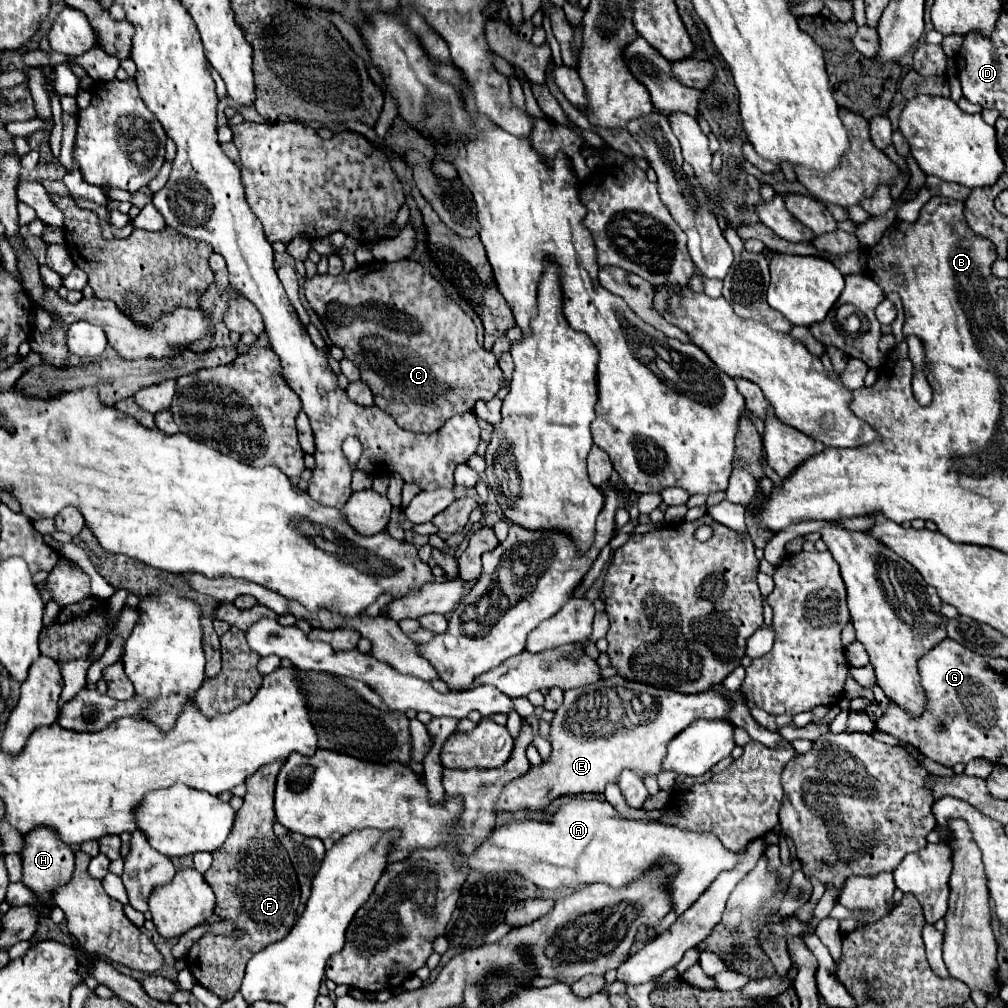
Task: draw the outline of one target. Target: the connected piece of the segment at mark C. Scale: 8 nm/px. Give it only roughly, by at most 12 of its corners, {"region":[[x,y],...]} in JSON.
{"region":[[418,262],[306,278],[376,406],[418,434],[504,374]]}

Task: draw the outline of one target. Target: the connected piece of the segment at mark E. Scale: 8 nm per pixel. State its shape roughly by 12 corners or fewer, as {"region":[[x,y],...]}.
{"region":[[616,682],[566,690],[550,758],[496,814],[658,774],[666,746],[730,700]]}

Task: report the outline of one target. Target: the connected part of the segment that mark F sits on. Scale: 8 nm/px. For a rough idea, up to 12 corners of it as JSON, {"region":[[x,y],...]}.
{"region":[[266,764],[246,780],[228,840],[204,872],[216,916],[186,954],[198,984],[230,1000],[248,960],[294,926],[300,886],[274,836]]}

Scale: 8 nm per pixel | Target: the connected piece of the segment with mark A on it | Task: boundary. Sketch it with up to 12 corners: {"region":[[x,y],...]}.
{"region":[[572,798],[468,856],[540,888],[622,888],[660,856],[682,914],[736,866],[712,834]]}

